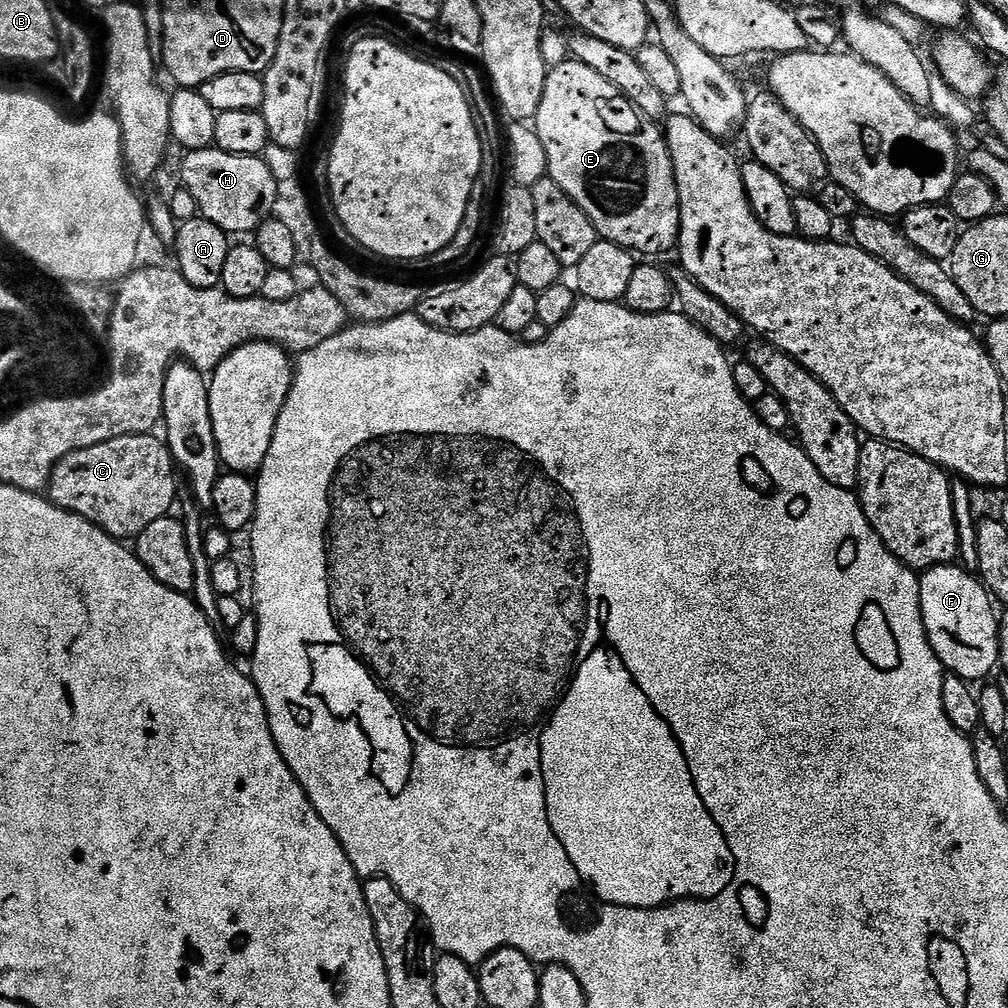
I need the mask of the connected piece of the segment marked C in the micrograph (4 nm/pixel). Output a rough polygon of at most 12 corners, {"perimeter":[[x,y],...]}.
{"perimeter":[[156,434],[59,460],[46,496],[132,542],[173,511]]}

